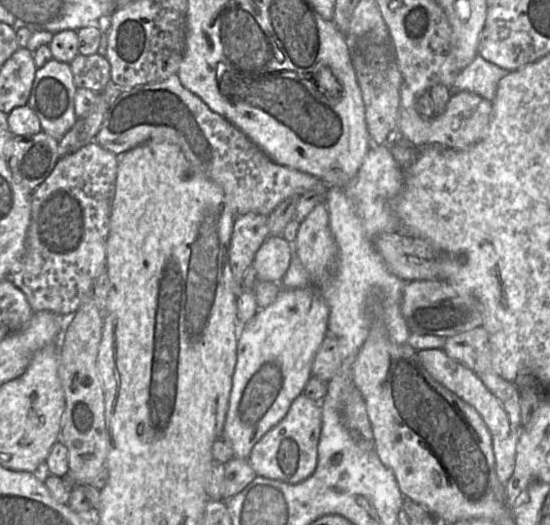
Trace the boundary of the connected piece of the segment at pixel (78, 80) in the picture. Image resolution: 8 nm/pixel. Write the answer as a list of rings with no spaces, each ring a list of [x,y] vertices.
[[[99,53],[89,56],[78,54],[69,64],[77,88],[99,93],[110,82],[110,64]]]

